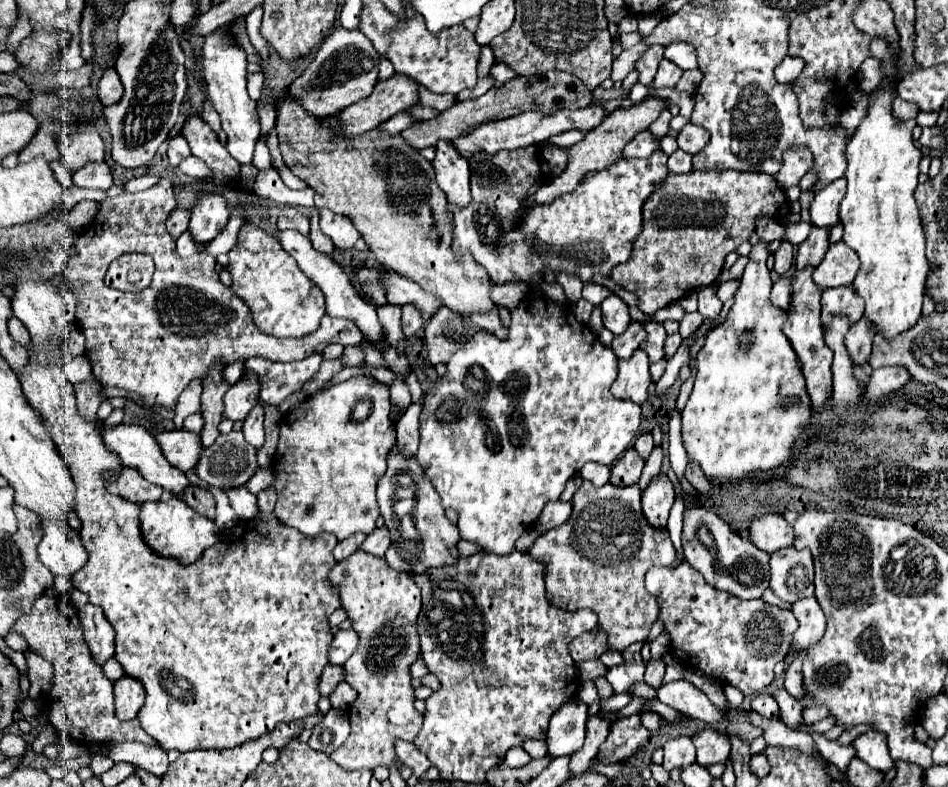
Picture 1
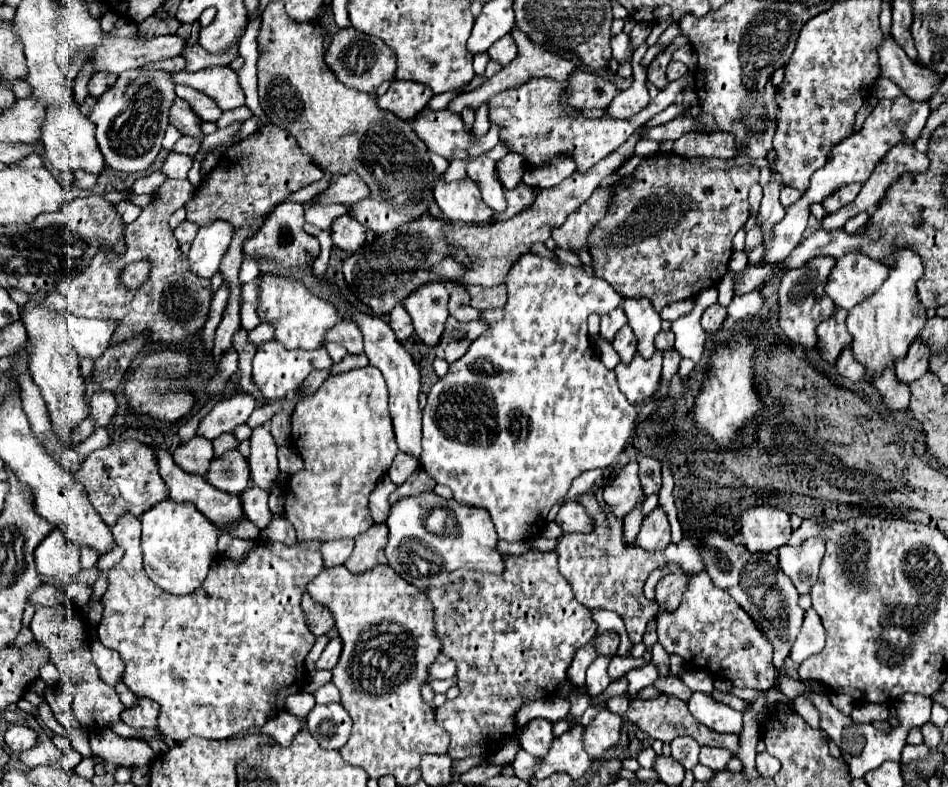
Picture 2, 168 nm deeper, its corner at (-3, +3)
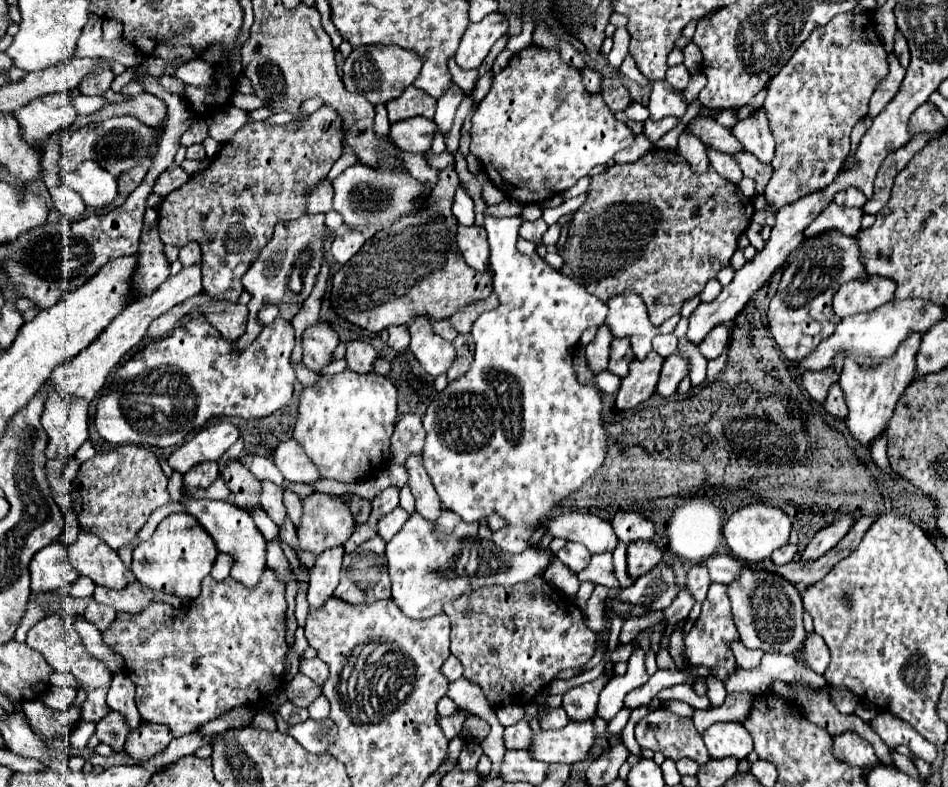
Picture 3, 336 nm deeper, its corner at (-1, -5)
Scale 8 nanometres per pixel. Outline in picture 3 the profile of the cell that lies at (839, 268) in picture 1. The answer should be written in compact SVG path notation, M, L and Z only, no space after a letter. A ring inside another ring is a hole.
M869 276L867 282L847 282L843 284L835 298L833 310L839 318L847 318L859 312L871 312L883 302L893 300L895 282L881 276Z

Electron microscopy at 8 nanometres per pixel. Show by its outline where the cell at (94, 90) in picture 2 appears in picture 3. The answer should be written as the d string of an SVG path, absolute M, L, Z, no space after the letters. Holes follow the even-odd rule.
M95 70L95 74L89 74L87 80L83 80L79 84L79 92L81 94L103 94L109 86L111 86L111 80L113 80L113 72L111 70Z

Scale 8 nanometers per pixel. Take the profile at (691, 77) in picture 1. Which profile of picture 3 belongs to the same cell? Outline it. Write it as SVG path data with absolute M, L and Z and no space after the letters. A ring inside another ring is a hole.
M531 44L517 52L509 64L493 76L489 94L473 114L469 150L505 198L517 200L519 204L539 204L575 186L575 182L587 176L595 166L605 166L619 150L631 146L633 140L633 132L607 110L603 98L587 92L581 72L563 62L559 48Z

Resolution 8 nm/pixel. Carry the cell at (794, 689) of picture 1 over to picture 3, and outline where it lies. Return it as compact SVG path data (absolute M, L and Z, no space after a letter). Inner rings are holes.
M855 732L835 736L833 738L833 754L835 754L835 758L839 758L841 762L845 762L849 766L863 768L867 764L871 764L871 766L877 764L873 746Z

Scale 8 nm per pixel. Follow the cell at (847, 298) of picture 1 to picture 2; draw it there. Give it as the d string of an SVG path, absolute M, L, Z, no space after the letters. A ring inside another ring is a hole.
M835 306L833 318L827 318L825 322L821 322L821 326L817 326L819 350L823 352L823 358L827 362L835 362L839 352L851 342L845 326L845 318L847 318L847 310Z

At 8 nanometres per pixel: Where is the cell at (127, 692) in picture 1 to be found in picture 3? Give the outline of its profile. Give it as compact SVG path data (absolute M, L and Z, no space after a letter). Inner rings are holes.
M143 722L137 730L129 732L127 736L127 744L125 744L125 752L133 758L133 760L149 760L155 754L163 752L169 742L173 740L171 730L167 730L169 726L163 724L151 724L151 722Z

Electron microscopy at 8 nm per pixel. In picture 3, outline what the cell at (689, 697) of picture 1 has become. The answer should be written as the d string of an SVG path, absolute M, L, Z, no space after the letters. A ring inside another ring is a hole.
M717 722L717 724L709 726L707 732L703 734L703 742L713 760L721 760L721 758L729 758L729 756L743 760L753 750L751 734L747 734L743 724L739 724L739 722L737 724L735 722Z

